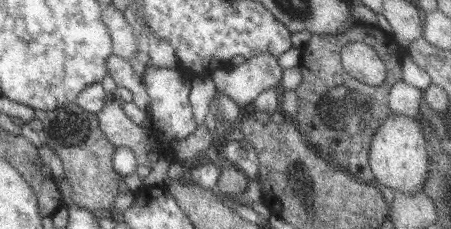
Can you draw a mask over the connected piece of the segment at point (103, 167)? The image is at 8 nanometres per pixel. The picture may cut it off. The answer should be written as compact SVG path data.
M73 102L53 111L35 110L35 115L43 123L43 143L63 162L64 177L69 179L73 189L71 203L91 211L112 209L113 201L120 193L118 173L112 166L112 156L116 147L101 131L96 114L89 113Z

